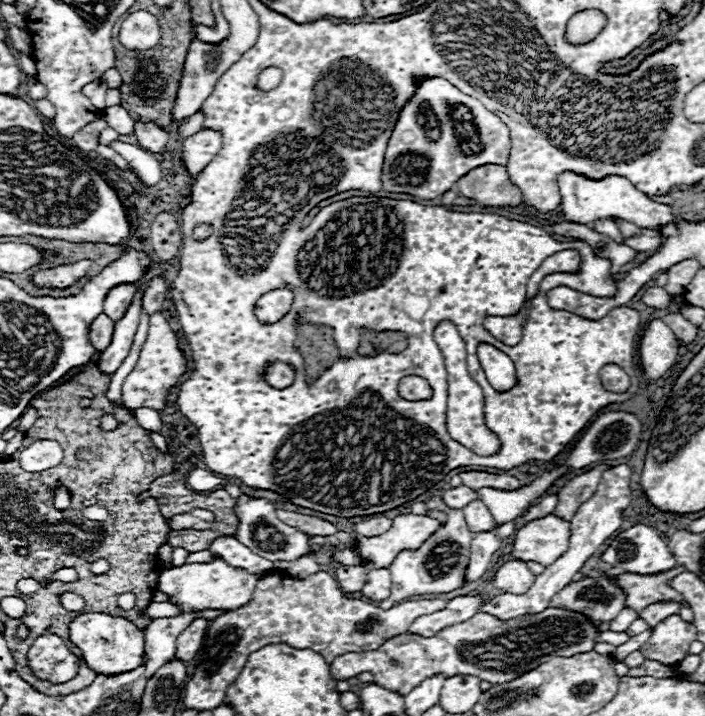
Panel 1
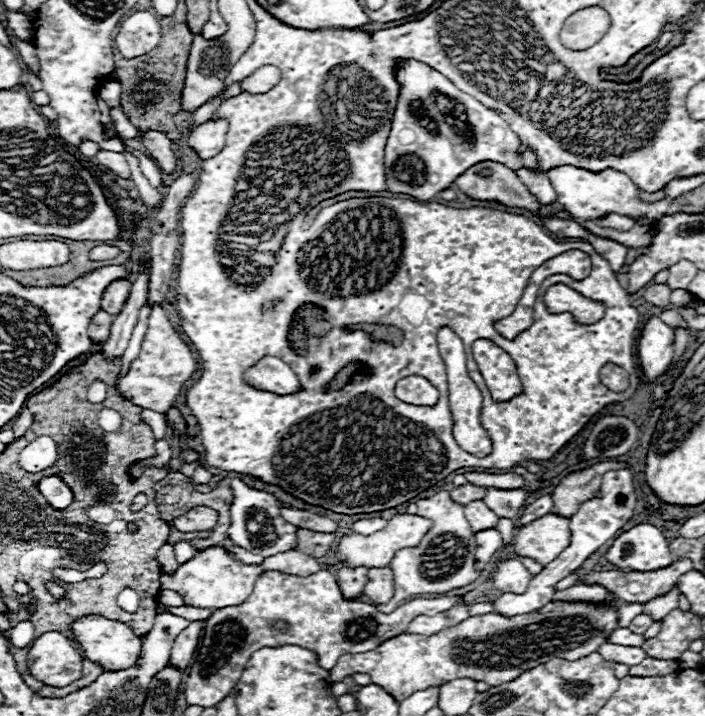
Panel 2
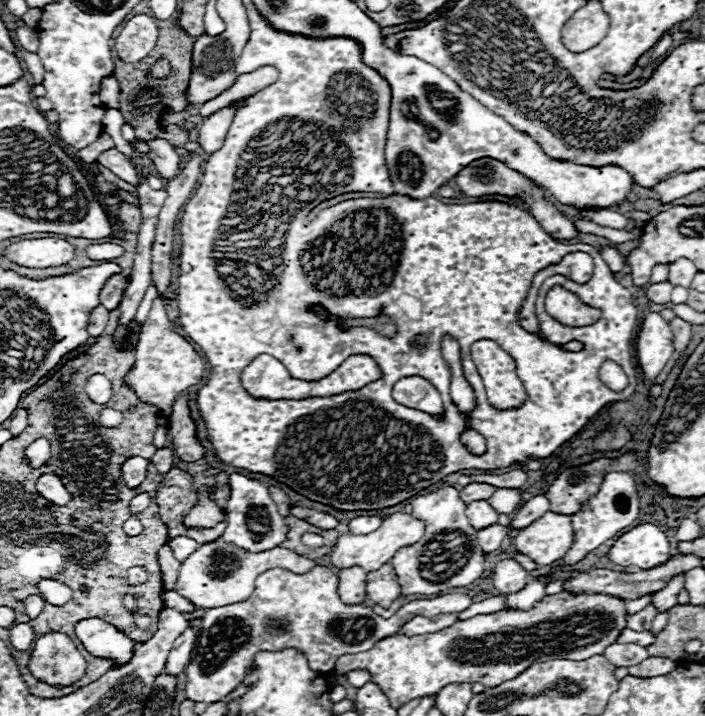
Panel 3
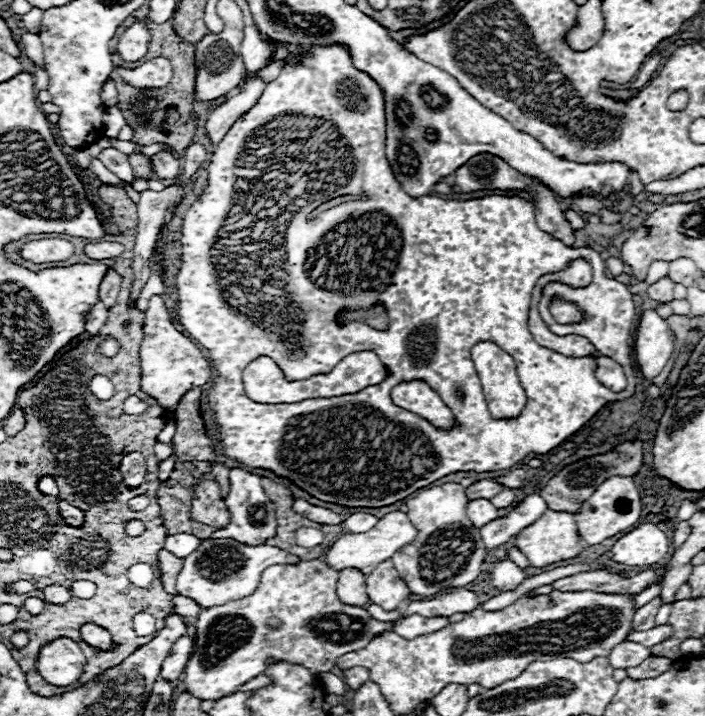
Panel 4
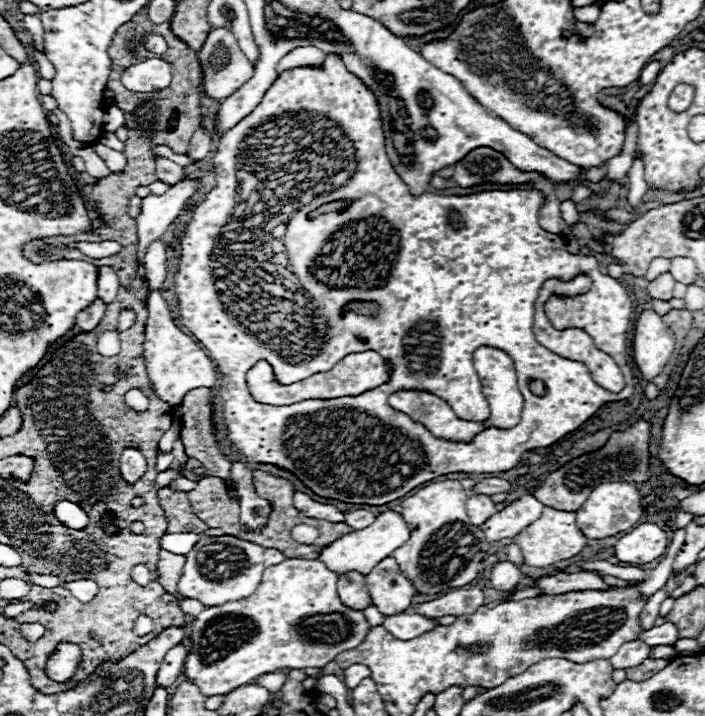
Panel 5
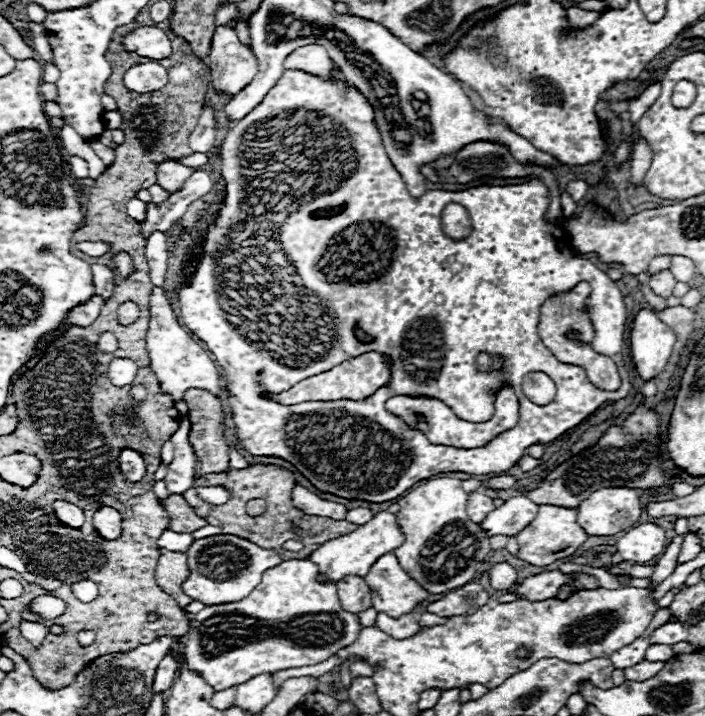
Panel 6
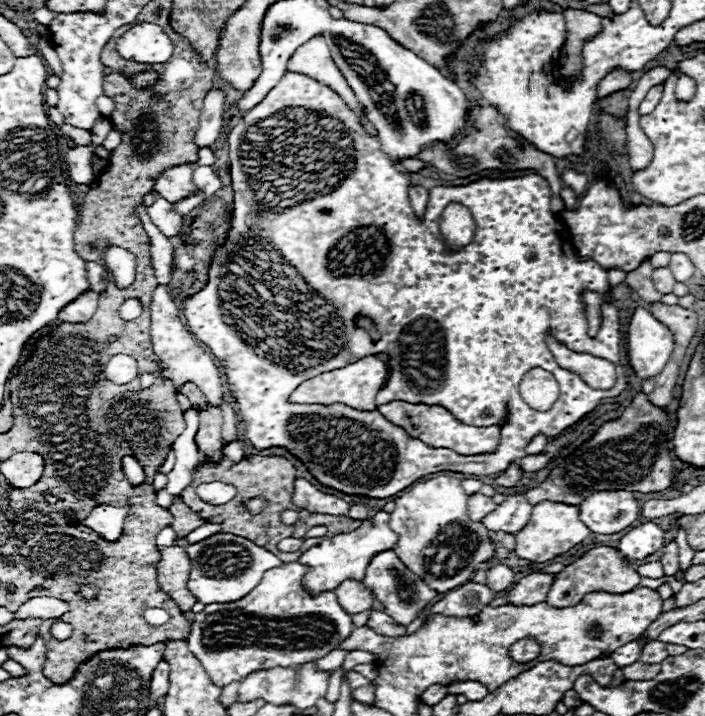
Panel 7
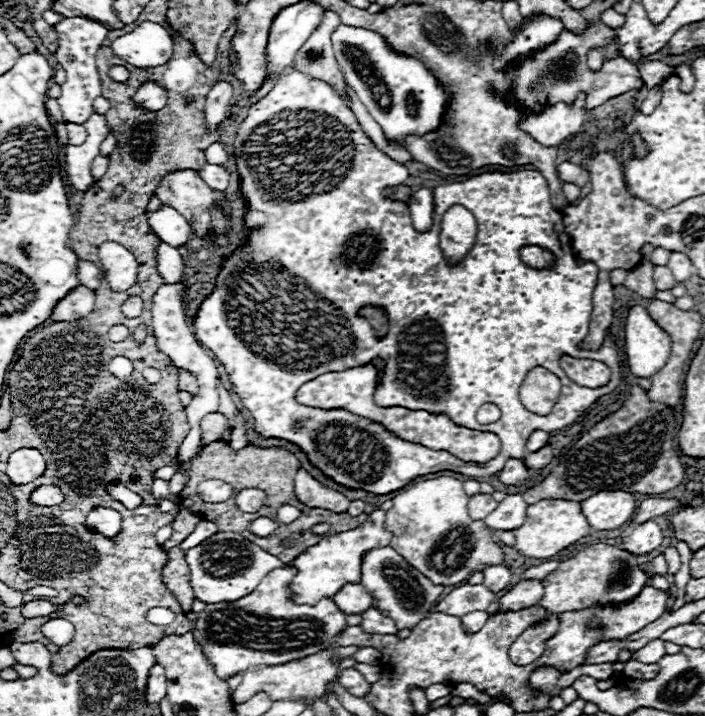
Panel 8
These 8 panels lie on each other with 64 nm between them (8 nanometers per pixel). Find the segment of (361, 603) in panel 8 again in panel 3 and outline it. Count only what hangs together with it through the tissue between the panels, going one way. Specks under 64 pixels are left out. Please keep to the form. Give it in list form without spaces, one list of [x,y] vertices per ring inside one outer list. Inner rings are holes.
[[[344,568],[338,572],[338,594],[346,604],[358,604],[366,598],[366,572],[364,568]]]

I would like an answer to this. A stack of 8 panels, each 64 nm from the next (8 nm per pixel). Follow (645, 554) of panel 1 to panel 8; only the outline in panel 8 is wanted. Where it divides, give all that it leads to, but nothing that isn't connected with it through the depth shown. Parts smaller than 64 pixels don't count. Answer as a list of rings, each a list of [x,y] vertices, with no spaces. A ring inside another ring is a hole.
[[[648,520],[644,524],[638,524],[628,536],[624,536],[620,548],[636,556],[642,556],[656,550],[662,544],[662,538],[664,536],[662,536],[660,526],[654,520]]]

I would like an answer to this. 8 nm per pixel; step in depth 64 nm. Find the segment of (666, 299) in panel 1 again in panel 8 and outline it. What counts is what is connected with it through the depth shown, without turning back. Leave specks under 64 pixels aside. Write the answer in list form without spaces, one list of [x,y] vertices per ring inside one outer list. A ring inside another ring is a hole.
[[[654,266],[654,284],[658,290],[672,290],[676,286],[676,280],[666,266]]]

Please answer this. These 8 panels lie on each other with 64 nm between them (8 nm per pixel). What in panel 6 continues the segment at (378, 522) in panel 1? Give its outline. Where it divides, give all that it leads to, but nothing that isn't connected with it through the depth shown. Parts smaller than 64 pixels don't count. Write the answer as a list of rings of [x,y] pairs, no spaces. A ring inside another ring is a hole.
[[[354,508],[354,510],[348,510],[348,516],[346,516],[346,518],[348,518],[350,522],[362,526],[362,524],[370,522],[370,520],[374,518],[374,514],[372,514],[370,510],[366,510],[366,508]]]

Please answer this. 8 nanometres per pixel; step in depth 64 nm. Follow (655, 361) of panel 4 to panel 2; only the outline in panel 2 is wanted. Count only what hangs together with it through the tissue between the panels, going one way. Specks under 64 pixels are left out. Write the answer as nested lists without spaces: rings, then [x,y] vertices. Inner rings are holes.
[[[652,316],[638,340],[638,358],[644,374],[656,380],[666,372],[674,358],[674,330],[658,316]]]

